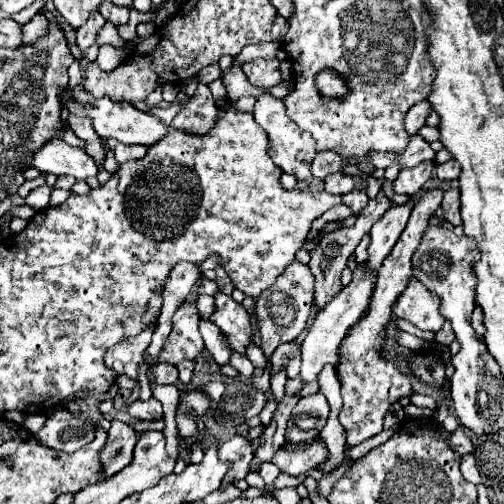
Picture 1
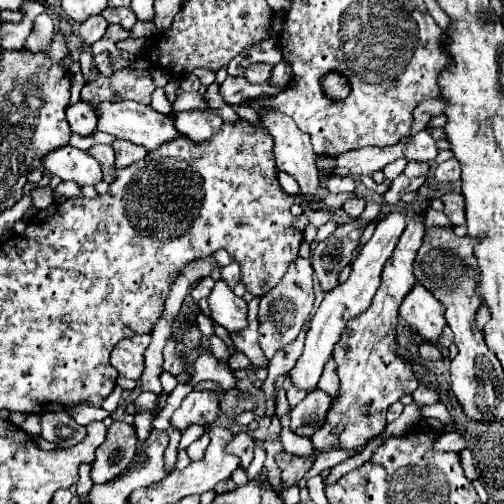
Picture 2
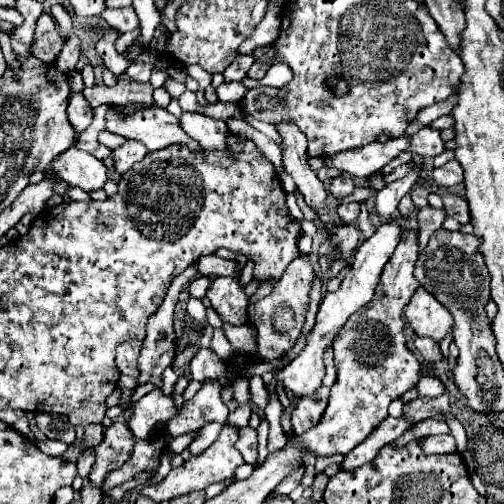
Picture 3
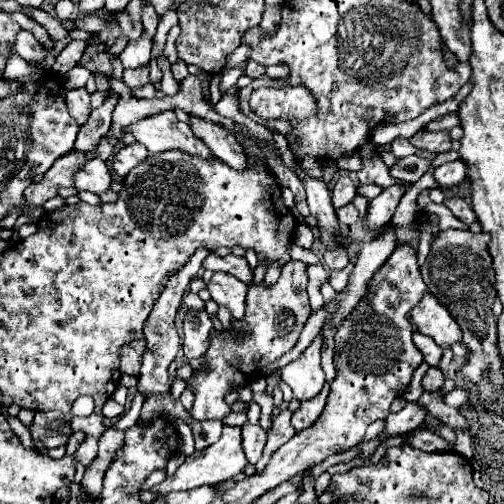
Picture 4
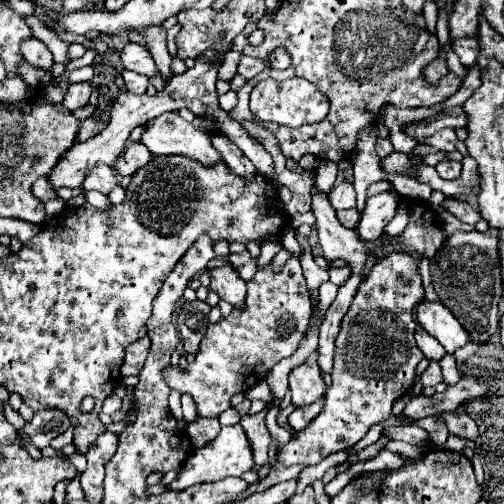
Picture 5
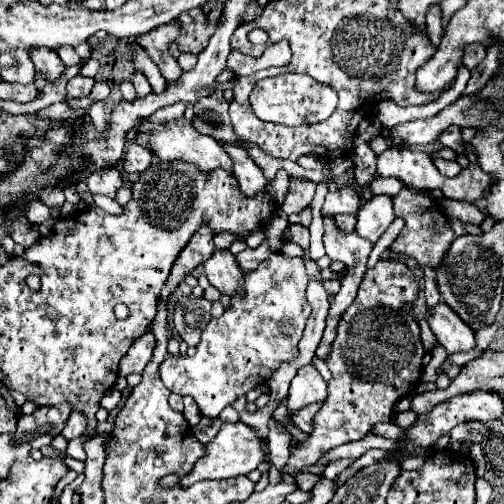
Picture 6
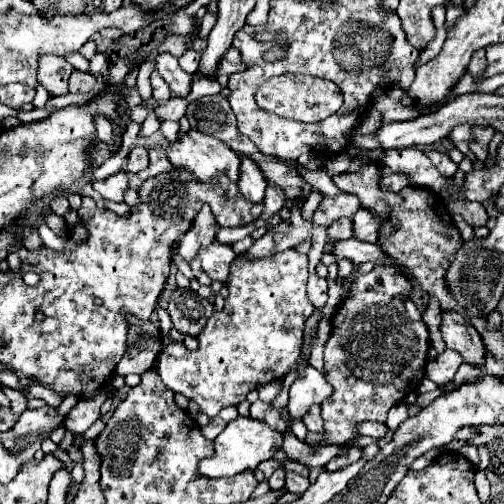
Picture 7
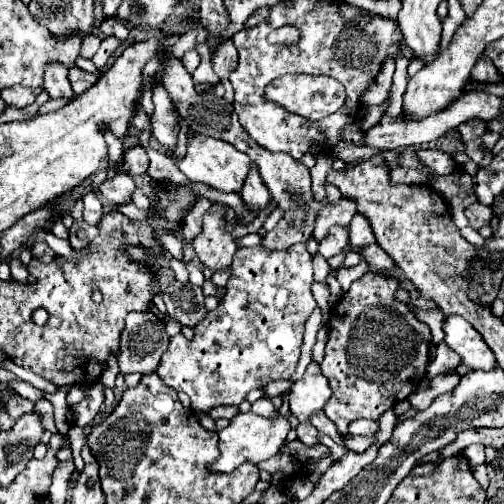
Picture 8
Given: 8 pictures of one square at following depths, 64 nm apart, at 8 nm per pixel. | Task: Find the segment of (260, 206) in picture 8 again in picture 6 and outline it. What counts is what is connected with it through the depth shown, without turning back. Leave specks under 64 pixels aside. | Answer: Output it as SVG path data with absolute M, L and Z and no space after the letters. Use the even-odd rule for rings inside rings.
M224 144L224 150L228 154L232 154L232 158L234 158L234 176L238 178L242 194L244 196L260 194L268 180L264 178L262 170L256 166L256 162L248 156L248 152L240 146L228 146L228 144Z

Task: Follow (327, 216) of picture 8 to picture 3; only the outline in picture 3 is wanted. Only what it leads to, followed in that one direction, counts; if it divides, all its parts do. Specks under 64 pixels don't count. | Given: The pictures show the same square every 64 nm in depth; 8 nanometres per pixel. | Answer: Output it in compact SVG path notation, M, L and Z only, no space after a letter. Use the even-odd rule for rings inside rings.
M342 174L338 178L332 180L332 186L330 186L330 192L336 200L342 200L346 196L350 196L354 192L354 180L350 174Z

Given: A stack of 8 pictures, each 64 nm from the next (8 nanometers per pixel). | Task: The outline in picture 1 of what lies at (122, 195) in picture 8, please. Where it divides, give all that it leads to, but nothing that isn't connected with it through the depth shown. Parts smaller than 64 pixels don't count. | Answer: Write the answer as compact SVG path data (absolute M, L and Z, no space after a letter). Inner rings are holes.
M54 140L52 144L46 144L42 152L36 152L36 156L32 158L32 166L56 176L74 176L76 180L98 176L94 158L80 148L68 146L64 140Z

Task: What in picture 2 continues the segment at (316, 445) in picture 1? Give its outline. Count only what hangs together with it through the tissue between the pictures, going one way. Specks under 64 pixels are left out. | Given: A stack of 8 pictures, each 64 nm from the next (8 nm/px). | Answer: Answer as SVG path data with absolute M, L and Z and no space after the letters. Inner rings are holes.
M282 452L280 456L276 456L276 462L278 464L286 464L286 472L284 472L284 478L280 482L282 488L290 488L294 484L298 484L298 480L304 478L304 474L310 470L310 466L314 464L314 458L308 460L308 458L298 458L294 454L286 454Z

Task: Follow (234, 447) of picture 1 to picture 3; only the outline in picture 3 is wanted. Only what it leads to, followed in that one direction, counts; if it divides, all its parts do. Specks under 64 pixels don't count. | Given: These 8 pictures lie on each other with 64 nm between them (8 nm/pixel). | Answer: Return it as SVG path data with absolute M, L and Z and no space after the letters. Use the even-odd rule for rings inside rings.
M240 428L240 440L236 442L236 448L244 456L244 462L256 464L258 460L258 434L254 428Z

